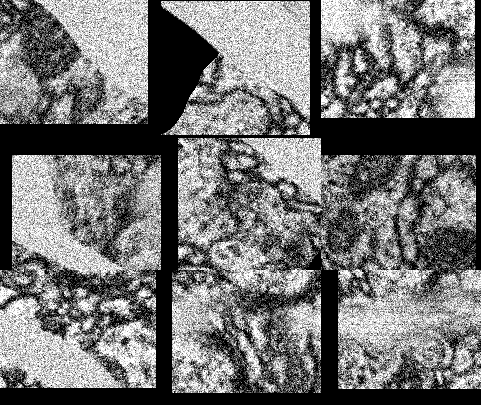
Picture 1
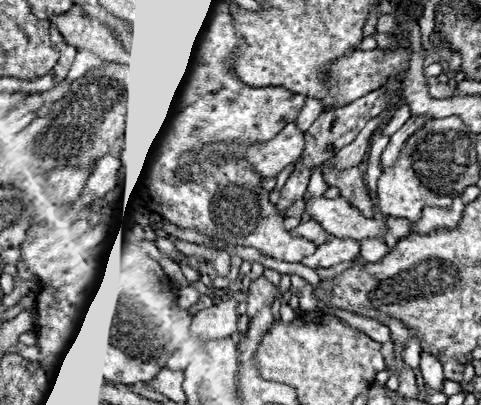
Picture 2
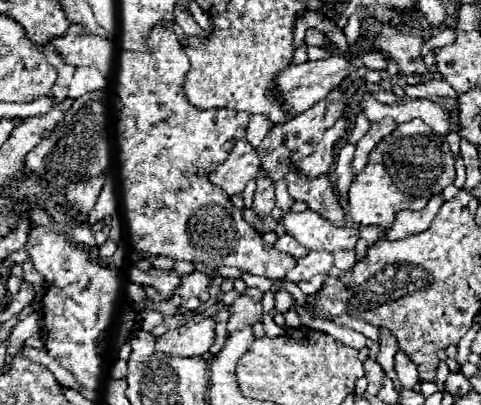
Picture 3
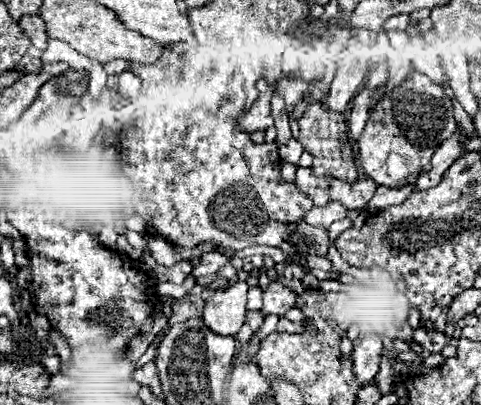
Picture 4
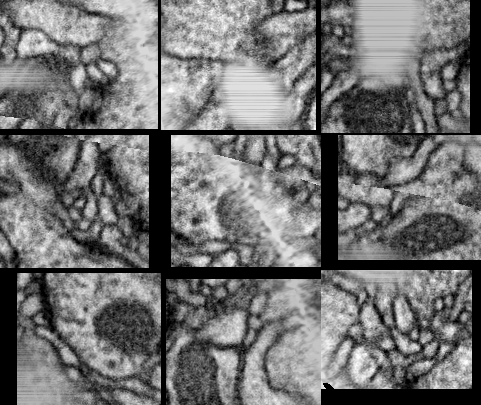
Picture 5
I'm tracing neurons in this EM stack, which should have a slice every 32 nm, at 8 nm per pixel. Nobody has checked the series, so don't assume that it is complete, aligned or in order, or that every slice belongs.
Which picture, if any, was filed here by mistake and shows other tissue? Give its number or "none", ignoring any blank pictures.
none

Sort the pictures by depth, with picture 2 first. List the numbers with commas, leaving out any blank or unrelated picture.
2, 3, 5, 1, 4

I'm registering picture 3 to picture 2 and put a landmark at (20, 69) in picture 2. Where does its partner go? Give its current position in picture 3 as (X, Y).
(16, 93)

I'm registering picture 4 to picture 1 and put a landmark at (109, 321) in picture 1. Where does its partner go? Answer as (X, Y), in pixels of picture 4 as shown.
(178, 247)

